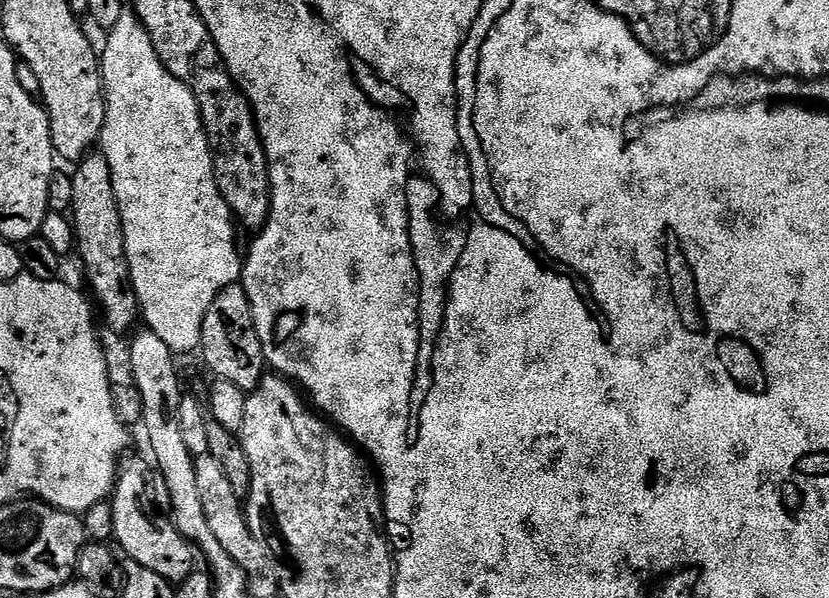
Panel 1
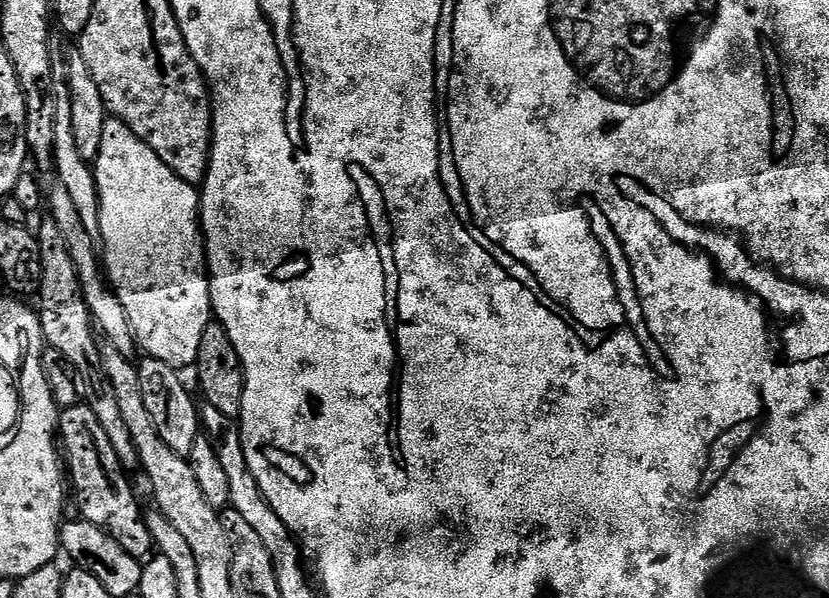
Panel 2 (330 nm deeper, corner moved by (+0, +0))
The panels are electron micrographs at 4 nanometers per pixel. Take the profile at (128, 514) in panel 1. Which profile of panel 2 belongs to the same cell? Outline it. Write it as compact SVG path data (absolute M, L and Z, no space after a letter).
M79 402L61 411L58 440L66 457L66 472L70 477L71 491L72 488L76 491L79 515L110 533L114 542L118 542L118 546L126 550L126 554L137 558L147 557L154 545L144 521L145 513L140 512L136 492L132 489L131 482L124 477L126 469L118 454L114 454L114 446L110 446L106 430L102 430L98 417L94 415L94 410L90 410L88 403Z

